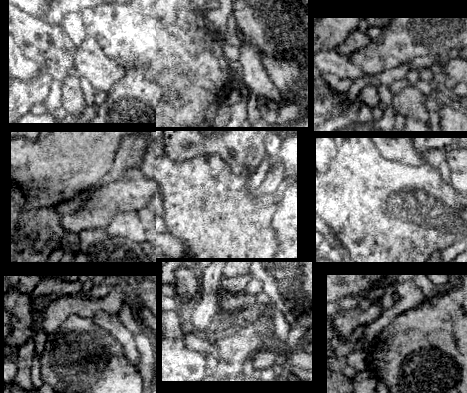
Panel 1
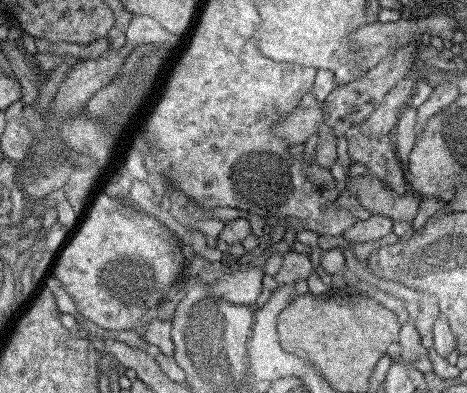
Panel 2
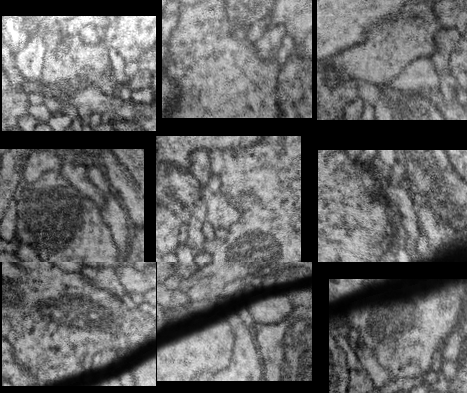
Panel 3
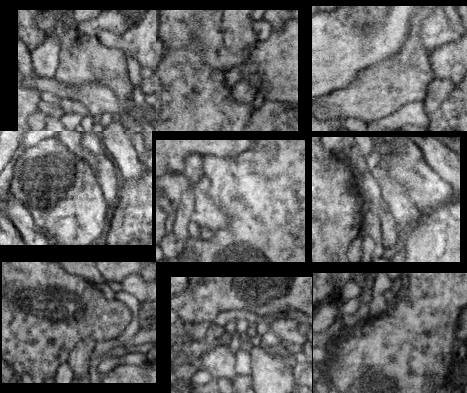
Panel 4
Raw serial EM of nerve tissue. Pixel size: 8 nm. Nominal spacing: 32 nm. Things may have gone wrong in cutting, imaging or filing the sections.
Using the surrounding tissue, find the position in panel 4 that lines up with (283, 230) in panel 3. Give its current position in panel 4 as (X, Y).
(274, 248)

